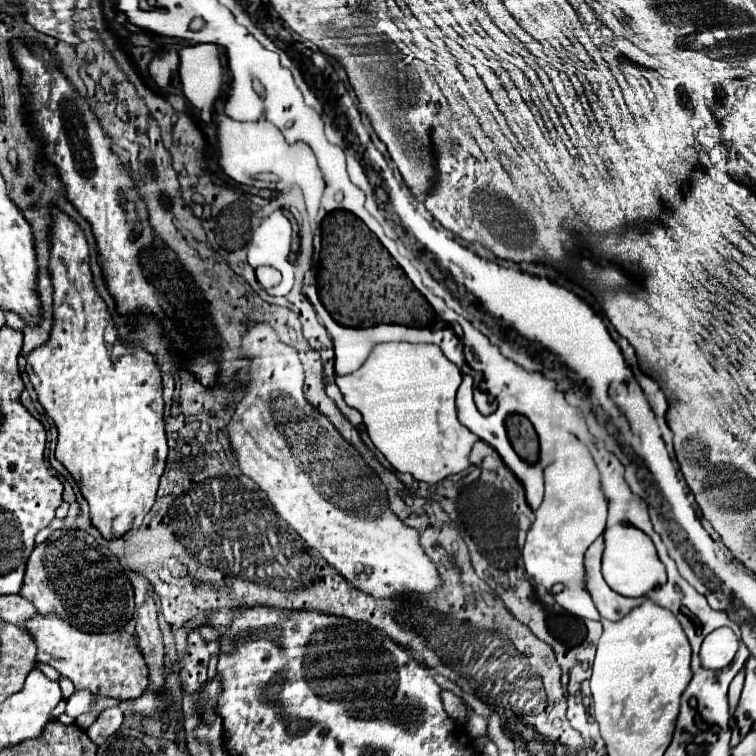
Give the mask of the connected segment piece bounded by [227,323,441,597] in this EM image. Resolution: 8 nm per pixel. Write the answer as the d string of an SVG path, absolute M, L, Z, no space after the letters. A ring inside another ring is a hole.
M255 323L251 325L251 329L243 335L243 353L251 357L251 383L245 391L245 397L241 399L241 403L237 403L235 407L235 415L229 423L229 439L231 439L231 445L235 449L235 455L237 455L237 461L239 461L239 467L241 471L251 477L269 497L269 501L273 503L275 507L275 513L285 519L299 535L301 539L311 547L311 549L317 549L325 561L337 569L349 583L353 583L357 589L373 595L373 597L395 597L399 593L411 593L411 595L429 595L429 593L435 593L439 587L441 587L441 577L437 575L437 569L433 565L433 561L425 555L425 551L421 549L419 545L419 533L407 525L403 525L403 521L389 509L389 499L387 499L387 491L385 491L385 485L381 483L381 479L373 473L373 469L369 469L369 465L365 465L363 457L357 453L357 449L353 449L353 445L345 443L345 439L341 437L341 433L337 433L337 429L329 423L329 419L321 413L317 413L317 409L313 405L309 405L303 397L303 369L301 369L301 363L299 363L299 355L293 347L285 345L279 341L277 333L273 333L273 329L265 323Z

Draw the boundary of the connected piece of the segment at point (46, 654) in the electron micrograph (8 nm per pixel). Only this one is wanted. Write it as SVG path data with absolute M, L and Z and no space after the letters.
M53 613L35 615L25 621L25 627L37 645L37 661L57 669L79 691L85 689L95 695L127 701L141 697L149 685L147 665L135 637L129 633L83 633Z

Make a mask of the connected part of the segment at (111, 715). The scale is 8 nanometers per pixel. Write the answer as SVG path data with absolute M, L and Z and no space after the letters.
M109 707L109 709L105 709L105 711L97 717L97 721L87 729L87 735L91 737L93 743L101 745L103 741L107 741L107 739L121 727L121 723L123 723L123 713L121 713L121 709L119 709L119 707Z

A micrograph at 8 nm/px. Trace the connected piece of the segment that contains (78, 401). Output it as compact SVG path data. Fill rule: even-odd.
M53 209L53 221L55 221L55 227L53 227L53 237L51 237L51 277L53 277L53 331L51 331L51 337L47 341L45 347L39 347L37 351L33 351L29 357L27 357L27 375L31 379L31 385L35 387L37 391L37 397L39 397L39 403L43 405L45 413L53 419L55 427L57 427L57 433L59 433L59 439L57 439L57 449L55 449L55 459L63 463L63 467L71 473L71 477L77 481L77 487L81 491L81 495L87 499L89 503L89 509L91 509L91 523L93 527L99 529L99 533L109 541L109 539L119 539L123 537L131 527L139 527L143 517L151 511L153 503L155 503L155 493L157 493L157 487L159 487L159 479L163 475L163 469L165 469L165 459L167 459L167 439L165 439L165 423L163 423L163 389L161 389L161 377L159 377L159 369L153 361L153 357L143 351L141 347L129 347L129 345L123 345L119 339L117 339L117 329L113 327L113 319L107 311L107 305L103 303L103 299L99 297L95 285L93 285L93 275L91 275L91 269L89 269L89 247L87 247L87 239L83 235L83 231L79 229L79 225L63 215L63 213L57 213L57 209Z

